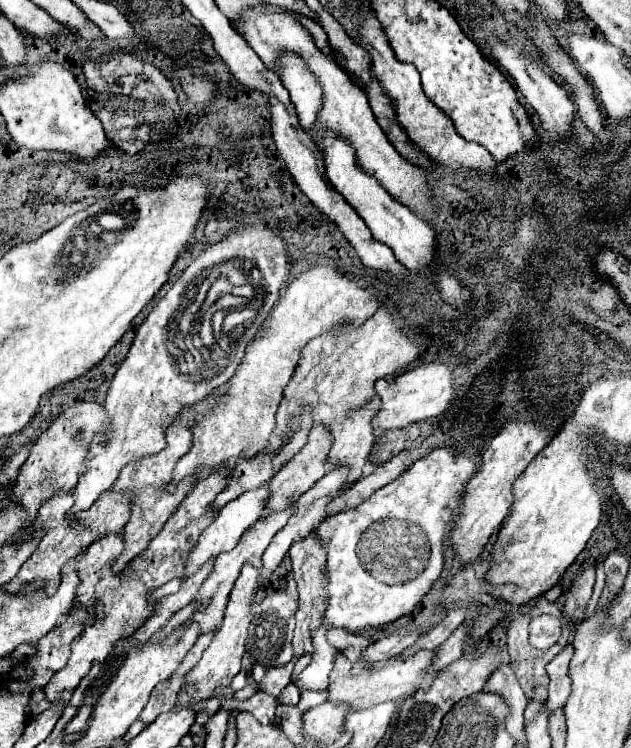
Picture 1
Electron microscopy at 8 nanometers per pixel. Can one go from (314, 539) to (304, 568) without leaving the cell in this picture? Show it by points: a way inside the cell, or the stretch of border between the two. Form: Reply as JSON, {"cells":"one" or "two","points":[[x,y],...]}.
{"cells":"one","points":[[315,563]]}

